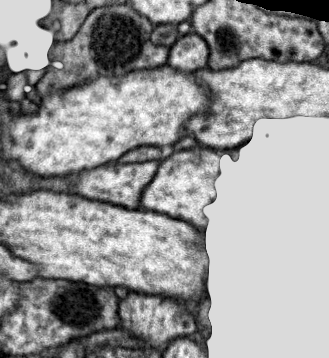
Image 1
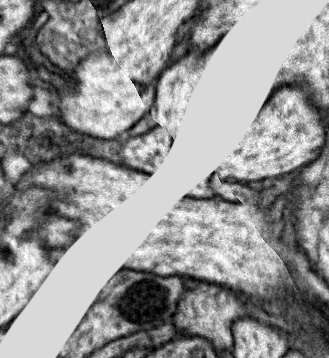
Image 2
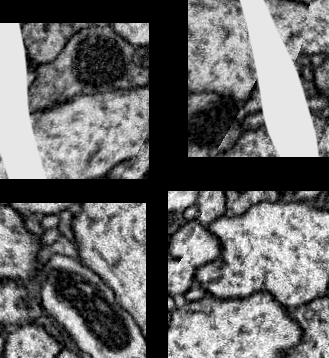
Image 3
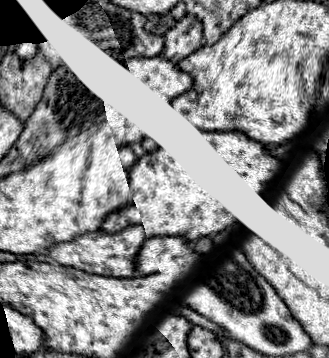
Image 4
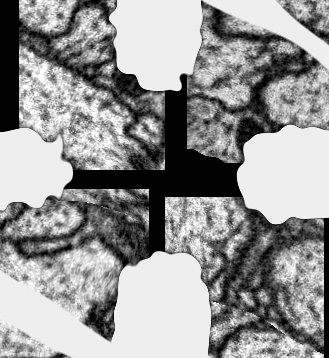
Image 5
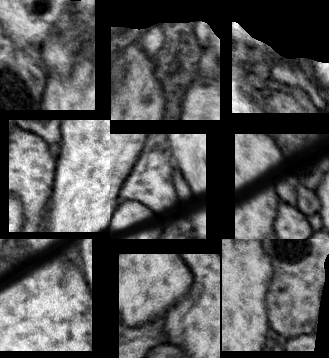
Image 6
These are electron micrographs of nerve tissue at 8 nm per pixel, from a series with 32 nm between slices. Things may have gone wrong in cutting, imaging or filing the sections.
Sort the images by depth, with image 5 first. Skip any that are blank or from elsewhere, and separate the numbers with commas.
5, 2, 6, 1, 3, 4

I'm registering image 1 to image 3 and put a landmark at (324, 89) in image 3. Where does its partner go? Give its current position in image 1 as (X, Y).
(129, 321)

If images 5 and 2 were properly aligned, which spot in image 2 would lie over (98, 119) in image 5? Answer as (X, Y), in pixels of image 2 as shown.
(157, 245)

